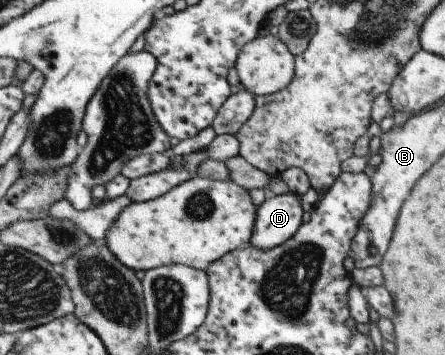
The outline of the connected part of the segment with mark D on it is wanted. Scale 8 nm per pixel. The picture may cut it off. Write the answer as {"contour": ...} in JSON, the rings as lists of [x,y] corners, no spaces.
{"contour":[[[289,193],[265,200],[259,205],[250,245],[271,250],[286,244],[304,225],[302,217],[304,209],[299,196]]]}

